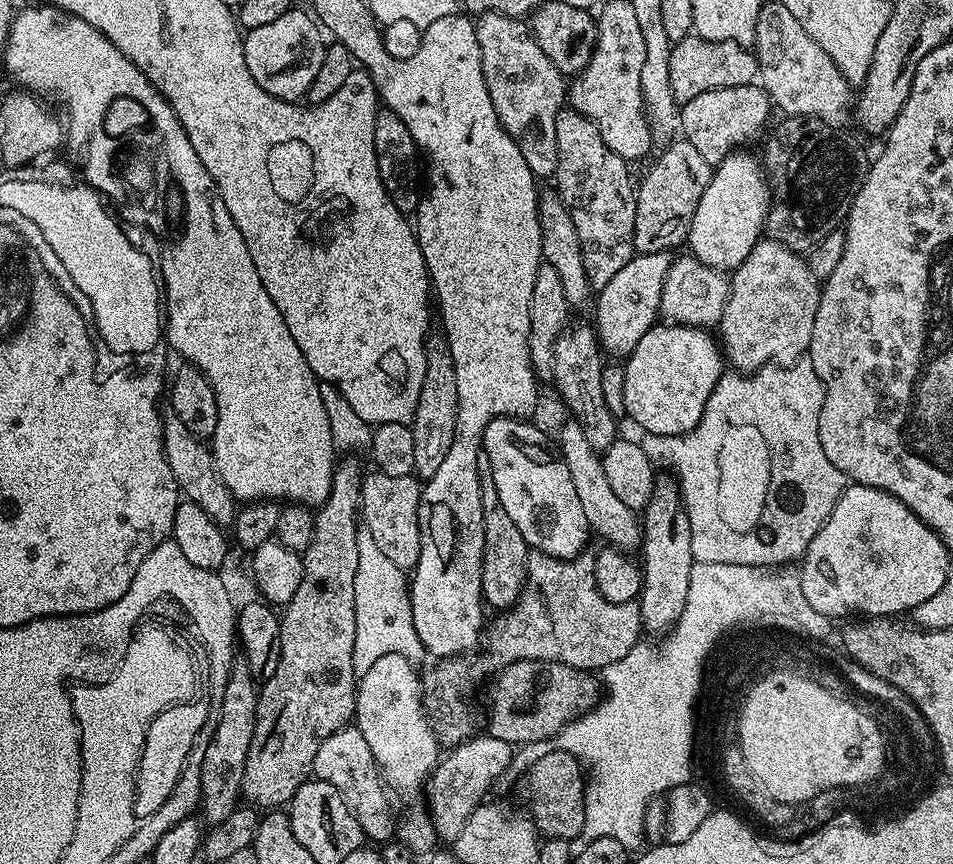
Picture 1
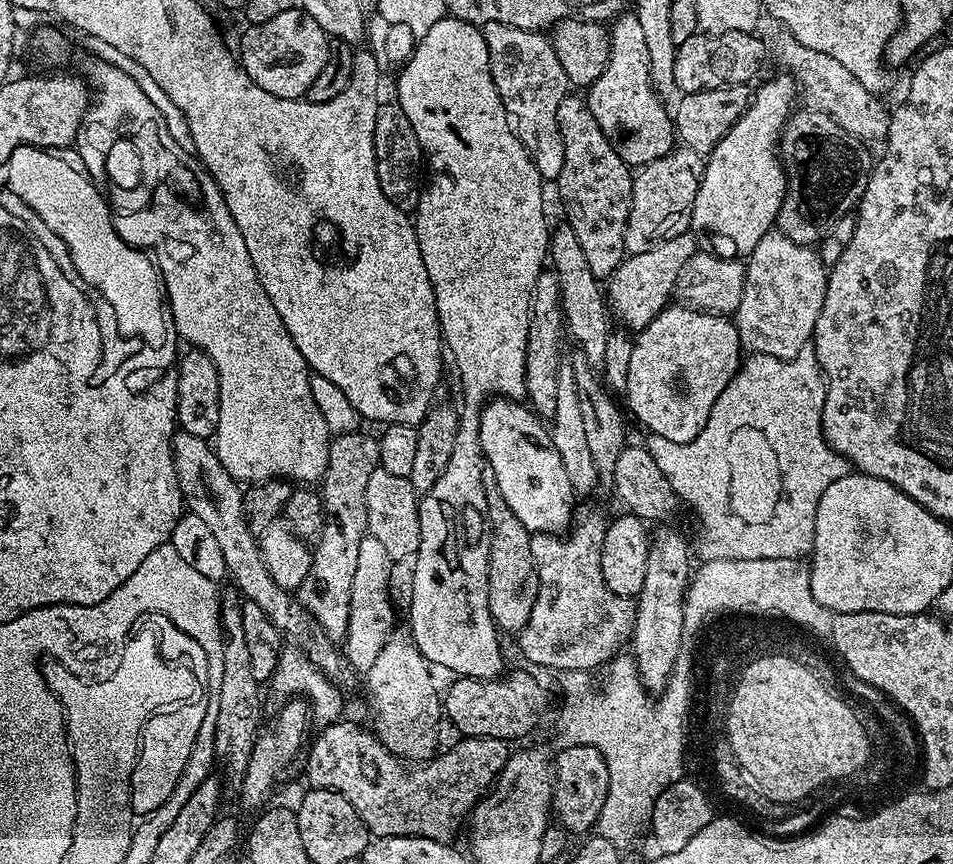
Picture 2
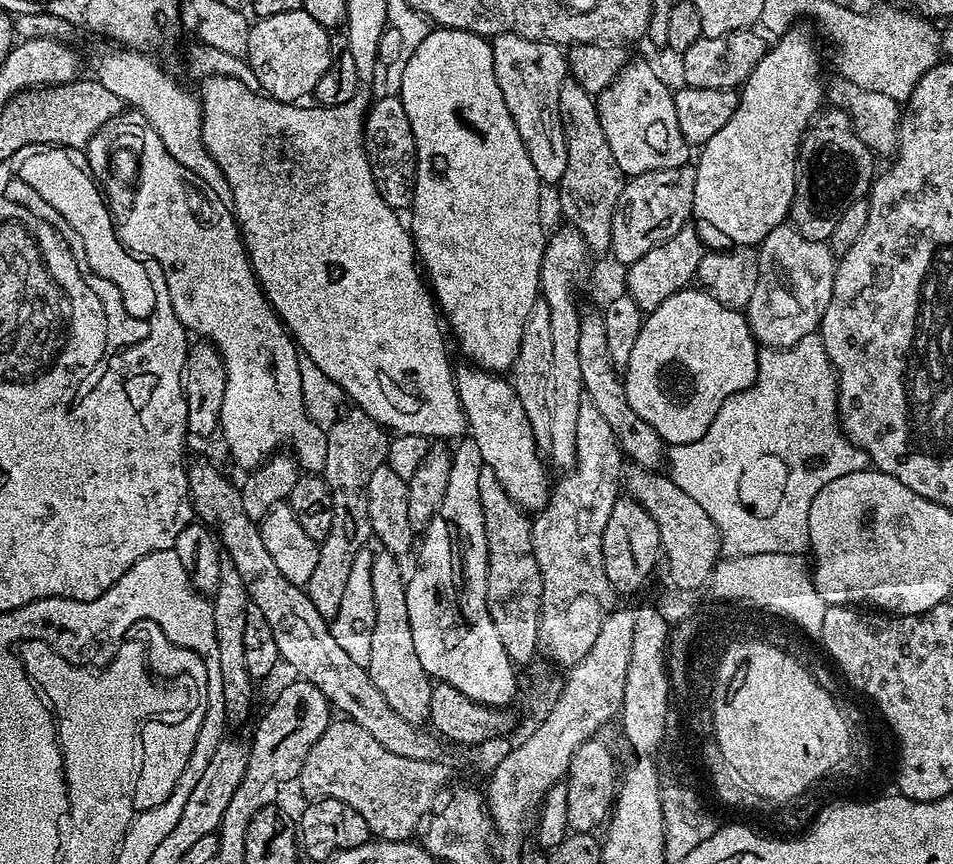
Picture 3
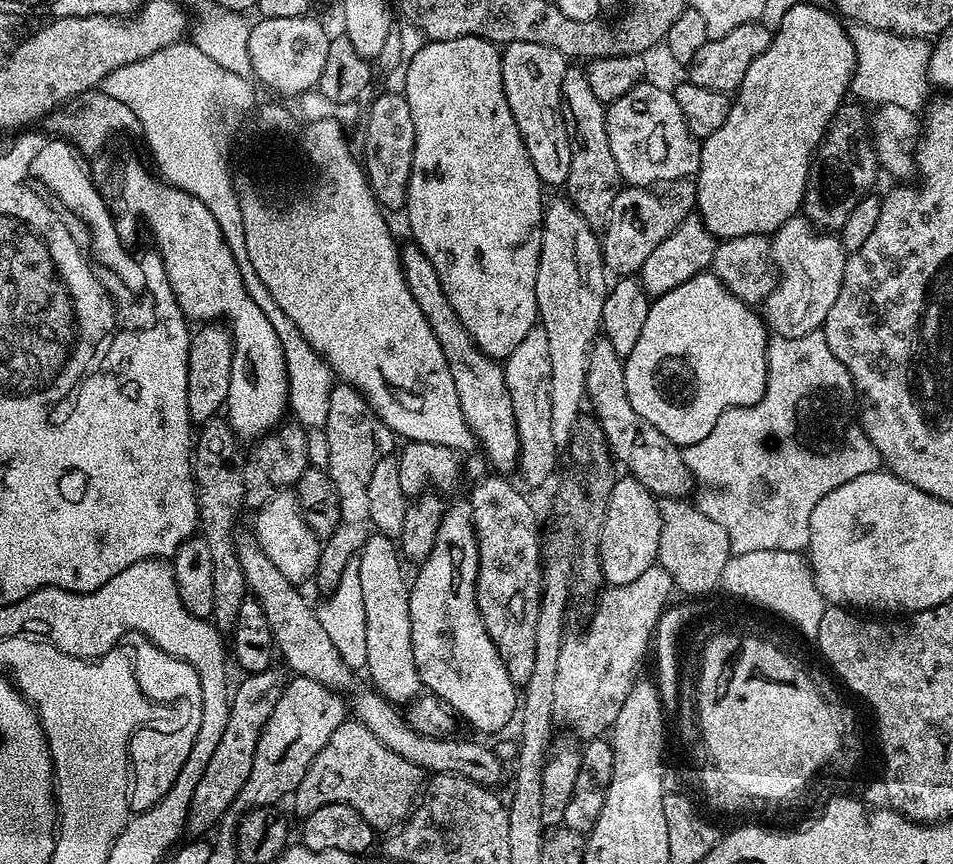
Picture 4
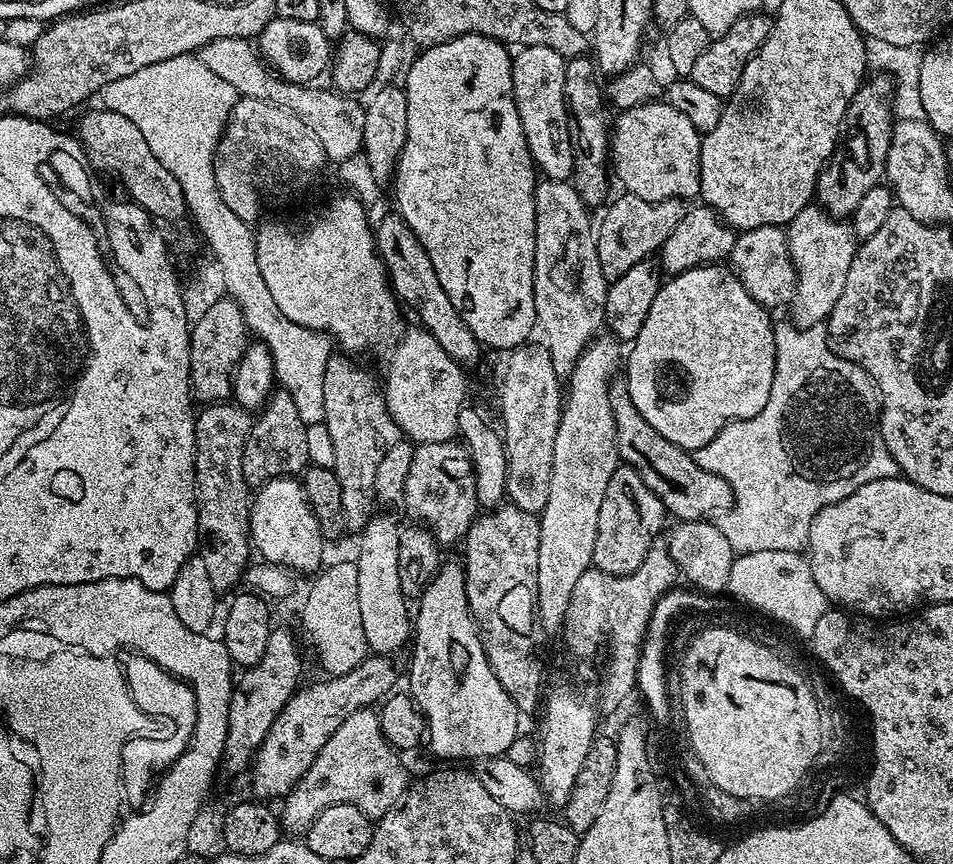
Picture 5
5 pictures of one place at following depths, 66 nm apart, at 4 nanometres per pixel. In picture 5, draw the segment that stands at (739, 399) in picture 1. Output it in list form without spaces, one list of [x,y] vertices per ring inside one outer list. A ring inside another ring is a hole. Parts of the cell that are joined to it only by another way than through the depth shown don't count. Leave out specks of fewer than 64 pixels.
[[[791,322],[785,324],[777,323],[774,327],[774,346],[776,347],[776,361],[774,362],[774,386],[770,386],[770,398],[766,398],[766,406],[754,414],[754,418],[739,418],[732,420],[712,439],[705,441],[701,448],[695,449],[694,455],[698,466],[702,470],[710,470],[710,474],[718,474],[726,478],[732,487],[733,502],[730,511],[719,521],[719,526],[730,540],[730,546],[736,554],[742,552],[753,552],[754,550],[790,550],[791,552],[800,552],[808,543],[810,534],[810,522],[814,522],[814,514],[822,510],[828,504],[838,502],[858,486],[866,486],[866,482],[874,482],[882,478],[894,478],[900,476],[901,471],[898,462],[894,460],[894,454],[886,448],[886,442],[882,438],[880,429],[880,414],[882,411],[882,397],[878,386],[866,374],[862,366],[842,358],[832,349],[832,342],[828,338],[828,330],[824,324],[815,324],[809,328],[798,328]]]

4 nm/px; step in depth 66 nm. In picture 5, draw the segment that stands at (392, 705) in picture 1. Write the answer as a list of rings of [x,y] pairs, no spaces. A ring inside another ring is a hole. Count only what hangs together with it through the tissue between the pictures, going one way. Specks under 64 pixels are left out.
[[[376,514],[366,522],[363,532],[358,536],[360,549],[354,553],[358,566],[358,610],[362,613],[362,630],[366,634],[369,649],[376,654],[393,654],[404,643],[409,643],[414,632],[410,604],[402,594],[402,586],[398,582],[401,525],[395,524],[388,516],[391,515]]]

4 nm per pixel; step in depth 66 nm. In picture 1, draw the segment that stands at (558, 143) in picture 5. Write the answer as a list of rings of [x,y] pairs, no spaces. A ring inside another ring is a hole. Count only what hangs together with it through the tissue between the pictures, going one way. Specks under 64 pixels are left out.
[[[481,12],[475,21],[478,34],[478,50],[482,54],[482,74],[486,82],[486,90],[490,94],[490,102],[494,102],[494,110],[498,114],[500,124],[510,134],[510,138],[522,150],[522,158],[526,158],[526,166],[530,166],[532,175],[537,178],[555,177],[558,166],[558,138],[556,137],[556,119],[560,109],[566,104],[566,78],[542,54],[542,46],[532,36],[531,27],[523,19],[497,12]]]

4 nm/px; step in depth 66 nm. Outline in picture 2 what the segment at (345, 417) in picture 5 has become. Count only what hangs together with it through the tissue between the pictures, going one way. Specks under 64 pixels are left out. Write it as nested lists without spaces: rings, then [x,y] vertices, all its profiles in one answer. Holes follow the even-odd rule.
[[[364,430],[347,432],[341,436],[332,436],[328,449],[330,458],[326,462],[326,474],[318,491],[324,499],[324,525],[322,534],[312,548],[310,571],[302,586],[296,589],[296,601],[303,606],[317,629],[333,642],[343,641],[348,633],[350,622],[350,589],[354,583],[354,569],[358,566],[358,546],[362,546],[362,538],[368,535],[368,519],[366,518],[366,485],[370,483],[370,474],[380,467],[380,442],[375,435],[367,436]]]

